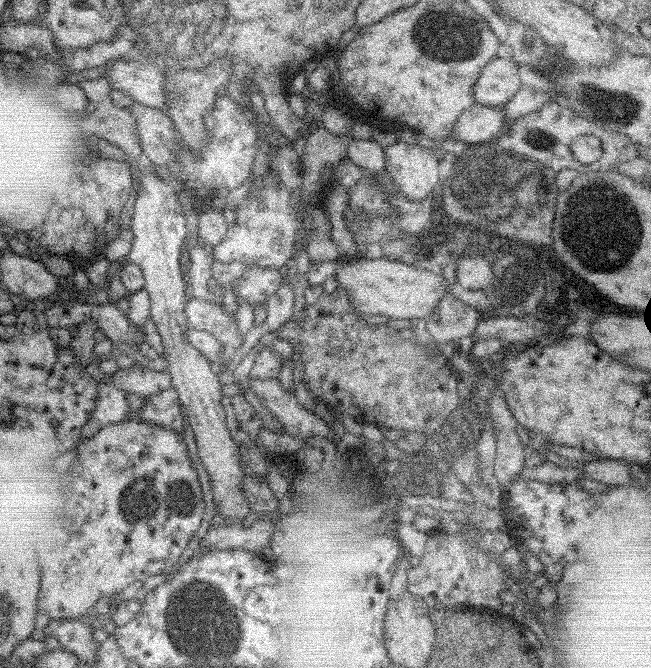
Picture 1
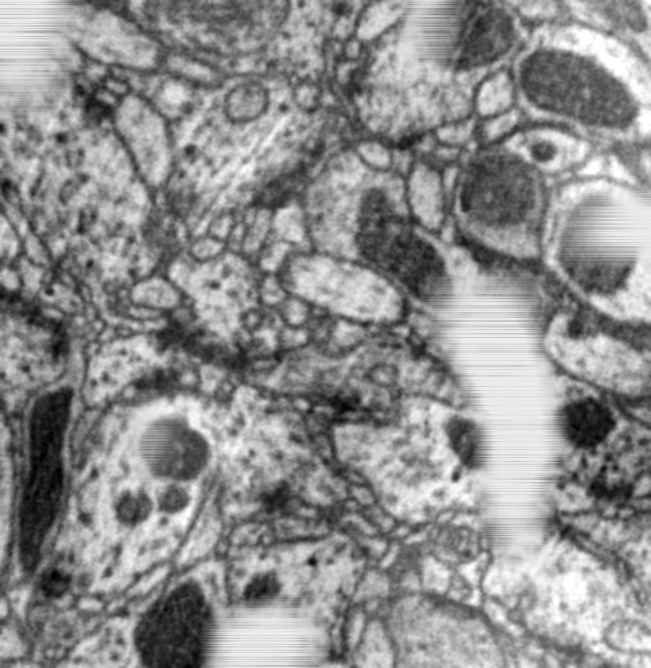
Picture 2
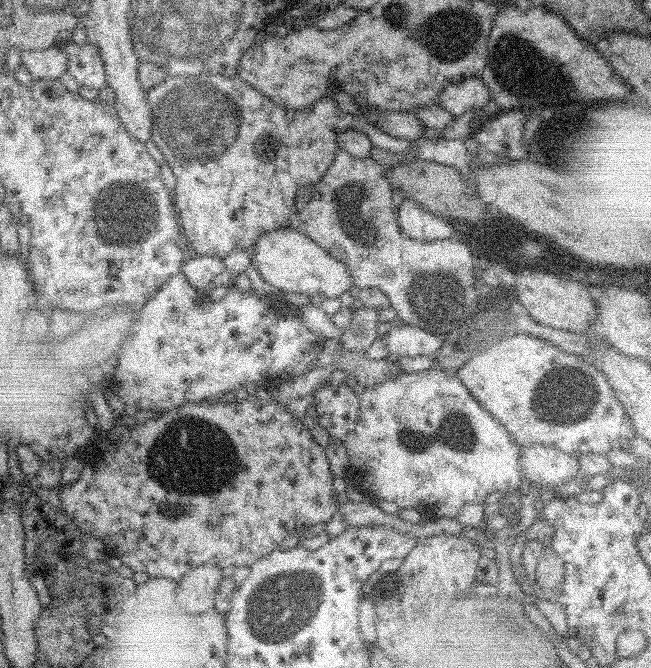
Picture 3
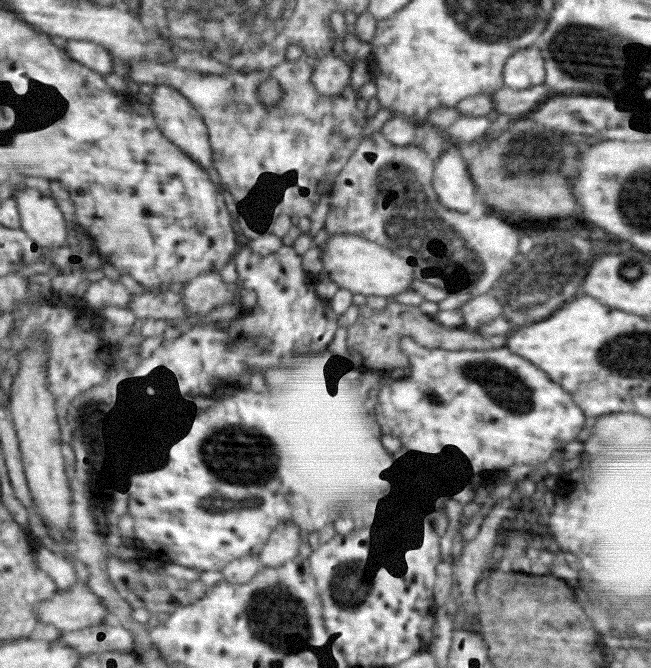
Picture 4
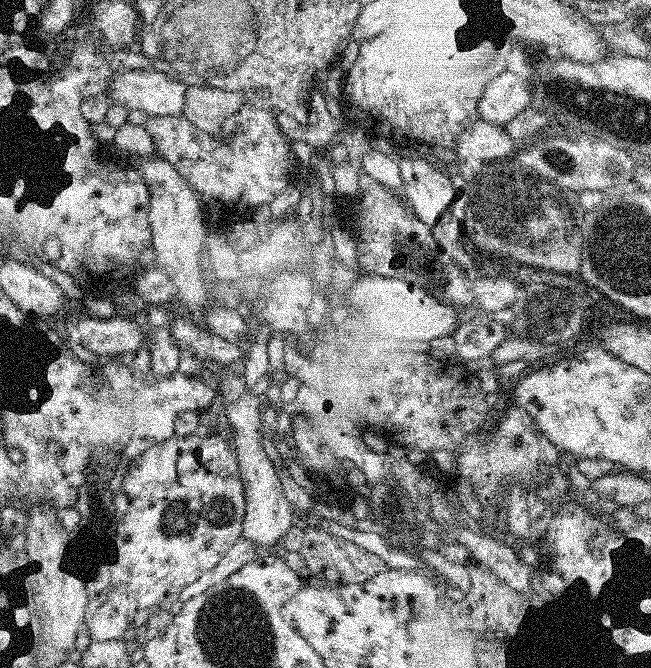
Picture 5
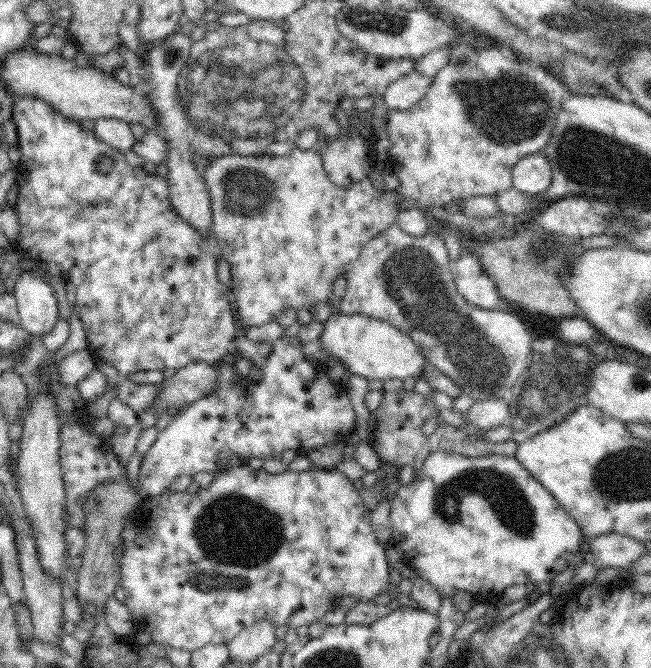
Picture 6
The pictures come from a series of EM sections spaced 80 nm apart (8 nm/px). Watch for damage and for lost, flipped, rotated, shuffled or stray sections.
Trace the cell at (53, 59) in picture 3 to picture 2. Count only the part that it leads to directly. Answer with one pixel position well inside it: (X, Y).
(71, 58)

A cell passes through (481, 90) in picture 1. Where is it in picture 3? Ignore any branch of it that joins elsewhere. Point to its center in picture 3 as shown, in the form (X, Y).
(458, 98)

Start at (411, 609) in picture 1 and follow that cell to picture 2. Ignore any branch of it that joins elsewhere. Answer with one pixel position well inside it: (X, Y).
(375, 657)

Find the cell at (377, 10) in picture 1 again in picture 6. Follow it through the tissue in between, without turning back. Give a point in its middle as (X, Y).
(404, 94)

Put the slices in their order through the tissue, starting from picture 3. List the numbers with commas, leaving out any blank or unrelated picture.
3, 6, 4, 2, 5, 1

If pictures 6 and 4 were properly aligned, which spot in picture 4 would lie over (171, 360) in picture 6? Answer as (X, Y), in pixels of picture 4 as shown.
(173, 273)

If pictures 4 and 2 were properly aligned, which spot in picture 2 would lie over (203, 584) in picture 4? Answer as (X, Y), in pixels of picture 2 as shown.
(102, 614)

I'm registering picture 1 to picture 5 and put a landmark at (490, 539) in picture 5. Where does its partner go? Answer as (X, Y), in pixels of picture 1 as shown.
(453, 511)

